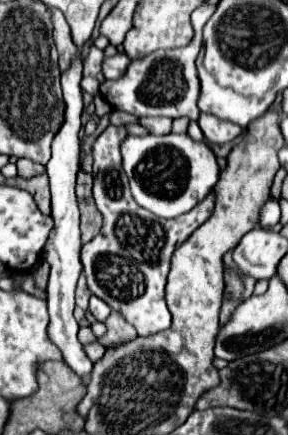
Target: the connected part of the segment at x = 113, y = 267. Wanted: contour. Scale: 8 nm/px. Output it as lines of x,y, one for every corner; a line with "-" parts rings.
109,125
93,143
93,197
103,215
103,227
99,235
83,245
81,263
89,291
119,311
139,335
147,337
169,327
171,313
165,303
165,283
171,255
211,215
213,193
193,211
175,219
163,219
139,207
131,197
129,181
121,167
119,143
125,135
125,127

